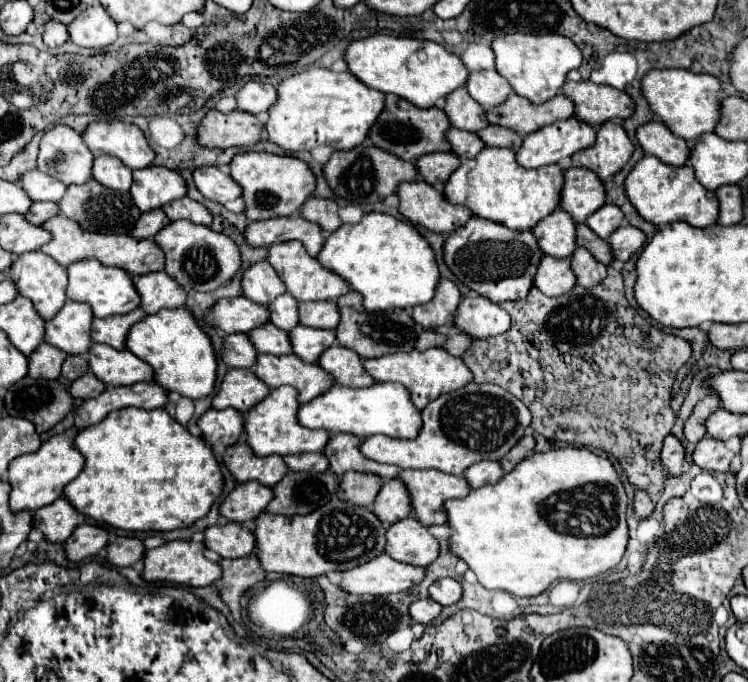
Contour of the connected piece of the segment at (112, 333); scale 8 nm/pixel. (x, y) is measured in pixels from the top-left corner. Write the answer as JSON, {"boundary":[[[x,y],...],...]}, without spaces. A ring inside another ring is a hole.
{"boundary":[[[135,308],[121,316],[107,316],[107,318],[95,318],[91,326],[91,340],[109,344],[117,350],[125,348],[125,336],[133,324],[145,318],[145,312],[141,308]]]}

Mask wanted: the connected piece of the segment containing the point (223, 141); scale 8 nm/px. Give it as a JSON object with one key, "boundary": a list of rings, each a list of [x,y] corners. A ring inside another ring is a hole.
{"boundary":[[[209,110],[197,128],[197,144],[203,148],[255,146],[261,140],[263,124],[257,116],[241,110],[229,114]]]}

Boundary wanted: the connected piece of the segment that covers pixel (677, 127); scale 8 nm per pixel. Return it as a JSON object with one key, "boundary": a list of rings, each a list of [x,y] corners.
{"boundary":[[[651,70],[641,80],[641,92],[655,116],[679,138],[691,142],[699,134],[713,132],[719,116],[721,82],[711,74],[693,74],[689,70]]]}

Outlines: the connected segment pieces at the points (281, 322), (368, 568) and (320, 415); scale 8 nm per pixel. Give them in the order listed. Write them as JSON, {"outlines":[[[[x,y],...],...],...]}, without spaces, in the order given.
{"outlines":[[[[289,294],[277,296],[269,306],[269,322],[285,332],[297,326],[297,300],[293,300]]],[[[387,554],[375,556],[373,560],[359,564],[341,574],[339,588],[347,594],[393,594],[409,590],[413,584],[419,584],[425,576],[425,568],[409,566],[393,560]]],[[[377,382],[369,388],[341,388],[331,386],[321,396],[303,404],[297,412],[297,420],[305,428],[321,428],[327,432],[347,432],[359,438],[383,434],[389,438],[413,438],[421,430],[421,412],[409,404],[409,392],[403,384]]]]}

